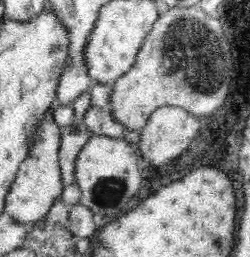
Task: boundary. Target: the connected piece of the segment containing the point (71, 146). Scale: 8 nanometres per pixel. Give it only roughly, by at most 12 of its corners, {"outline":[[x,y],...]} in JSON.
{"outline":[[60,128],[62,183],[75,183],[75,160],[90,135],[86,128]]}

